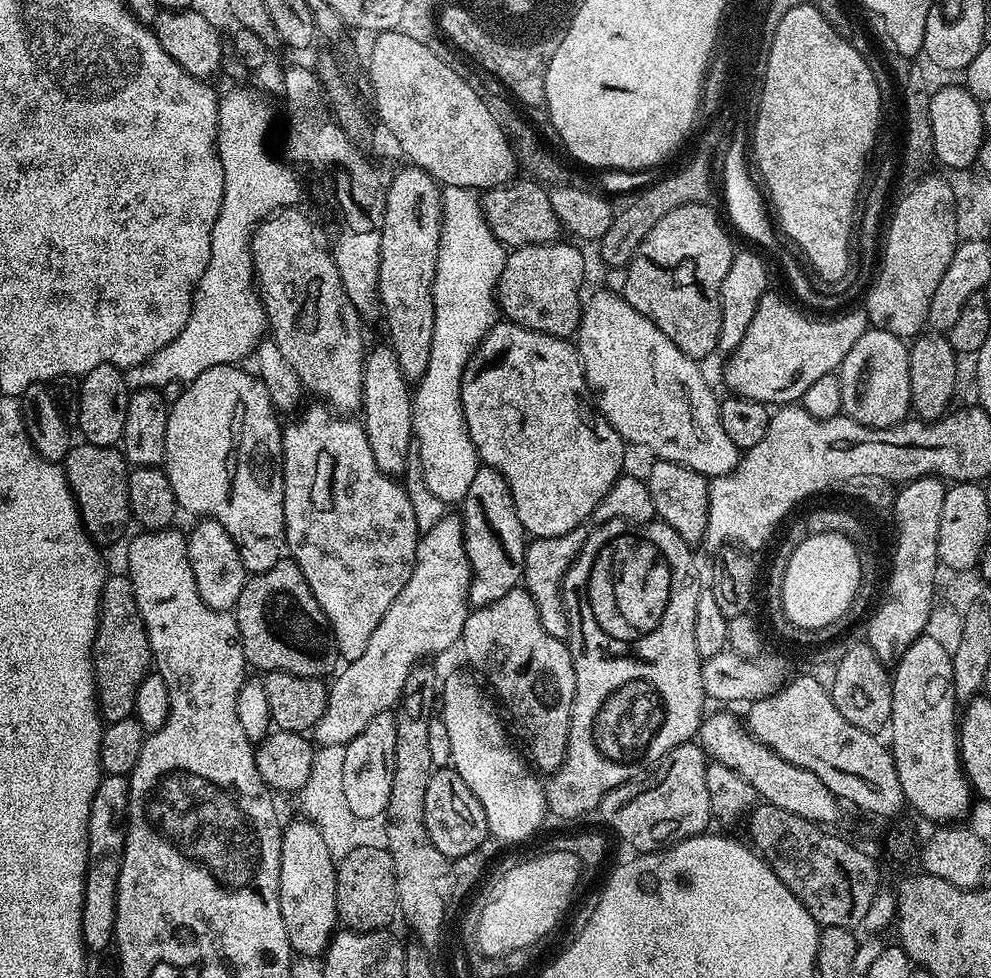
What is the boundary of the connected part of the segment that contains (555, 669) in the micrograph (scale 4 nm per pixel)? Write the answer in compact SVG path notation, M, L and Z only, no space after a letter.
M518 586L502 594L502 598L498 598L493 604L488 604L484 608L473 607L464 623L463 648L465 658L473 664L471 667L481 677L485 676L483 679L487 681L490 688L492 683L491 691L498 697L503 711L507 713L510 720L512 715L513 722L520 727L520 732L524 735L523 747L526 749L527 759L541 773L557 772L568 757L568 735L572 721L572 699L576 693L576 671L572 661L572 651L567 643L546 634L546 629L542 627L542 618L538 618L538 606L534 606L534 598L529 594L528 589Z

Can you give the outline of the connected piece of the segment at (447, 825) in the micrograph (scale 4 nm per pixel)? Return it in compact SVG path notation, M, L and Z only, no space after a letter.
M451 766L433 771L430 786L426 786L424 821L430 834L430 842L434 842L434 846L438 846L438 850L442 850L449 861L457 860L462 854L470 854L475 848L482 847L490 836L482 802L474 798L474 790L470 790L470 786L462 782L460 775Z

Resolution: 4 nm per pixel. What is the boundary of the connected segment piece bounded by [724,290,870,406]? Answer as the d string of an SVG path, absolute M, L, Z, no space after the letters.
M765 292L758 302L758 310L754 314L754 322L750 322L750 330L746 330L746 338L727 357L724 380L728 383L729 393L756 400L759 404L783 406L803 401L806 390L810 390L813 382L818 382L818 378L826 374L836 372L846 354L850 354L854 342L862 338L862 334L868 331L870 325L863 307L856 306L853 312L844 312L833 320L811 320L799 312L801 309L795 303L787 304L782 297L775 296L774 292Z

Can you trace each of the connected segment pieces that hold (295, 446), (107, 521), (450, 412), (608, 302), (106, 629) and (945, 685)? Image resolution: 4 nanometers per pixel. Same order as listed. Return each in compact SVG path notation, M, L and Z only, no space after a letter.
M315 402L293 424L285 423L282 431L284 433L284 539L286 541L287 555L302 570L302 578L310 586L318 606L326 614L326 618L332 627L332 633L336 639L336 649L345 661L362 658L366 646L370 642L370 634L378 627L378 622L390 610L390 602L402 594L402 586L412 573L412 567L416 564L416 547L420 544L422 528L416 525L416 508L408 497L406 489L400 485L399 479L387 476L378 468L378 462L374 462L374 453L370 450L370 442L366 438L366 430L359 419L348 414L341 414L328 407L323 402Z
M87 442L73 443L72 449L62 461L62 467L70 490L76 499L88 538L97 545L112 544L124 532L124 527L132 520L130 494L128 493L128 473L130 465L119 447L98 446Z
M444 188L442 192L442 199L444 201L444 221L440 223L440 245L438 246L438 262L436 263L436 277L434 278L434 286L432 287L432 297L434 298L434 346L430 346L430 366L426 366L426 374L418 381L414 388L414 395L412 397L412 434L414 437L414 448L418 453L418 460L420 456L420 476L424 479L424 484L428 487L428 492L433 496L436 500L441 500L444 504L456 504L459 505L461 501L464 499L464 495L466 494L466 490L470 490L470 481L474 479L474 474L478 471L478 469L482 466L482 461L480 455L476 452L476 447L474 446L474 442L470 438L470 434L466 430L466 418L464 417L464 411L462 410L462 402L460 401L460 380L464 376L464 368L468 364L469 358L472 357L473 352L475 352L476 348L482 342L482 338L488 331L491 330L498 322L498 301L496 299L496 283L500 280L500 275L502 274L502 266L504 265L504 257L506 255L506 249L503 244L500 243L498 238L494 238L494 234L490 230L490 226L488 225L488 220L484 216L484 206L481 200L481 197L477 195L475 191L471 188Z
M600 290L589 300L587 297L574 343L580 353L584 377L594 393L598 411L612 423L621 440L629 445L649 448L656 460L681 464L709 478L725 476L735 470L742 452L734 446L734 442L730 442L726 430L722 430L720 400L712 393L700 369L701 365L678 350L678 346L674 346L674 342L670 342L670 338L666 338L666 334L662 334L662 330L658 330L650 318L638 314L638 310L634 310L634 306L630 306L621 293Z
M109 575L102 586L100 617L96 619L96 637L92 643L92 672L96 675L96 699L100 701L100 715L108 724L129 719L133 715L138 686L142 686L142 682L153 668L150 638L146 634L142 614L138 614L138 602L134 598L132 583L128 581L127 575Z
M931 634L919 636L906 654L902 654L902 658L896 661L892 677L892 719L890 721L890 733L892 732L892 742L890 741L890 749L894 760L894 766L897 767L898 779L901 782L902 794L907 800L909 809L921 812L928 820L937 820L937 825L951 825L953 822L960 822L964 819L972 808L972 800L974 801L974 793L968 785L968 779L964 777L964 767L960 764L960 742L958 739L958 701L956 699L956 691L952 683L954 682L954 670L952 669L952 653L940 640L935 640Z

